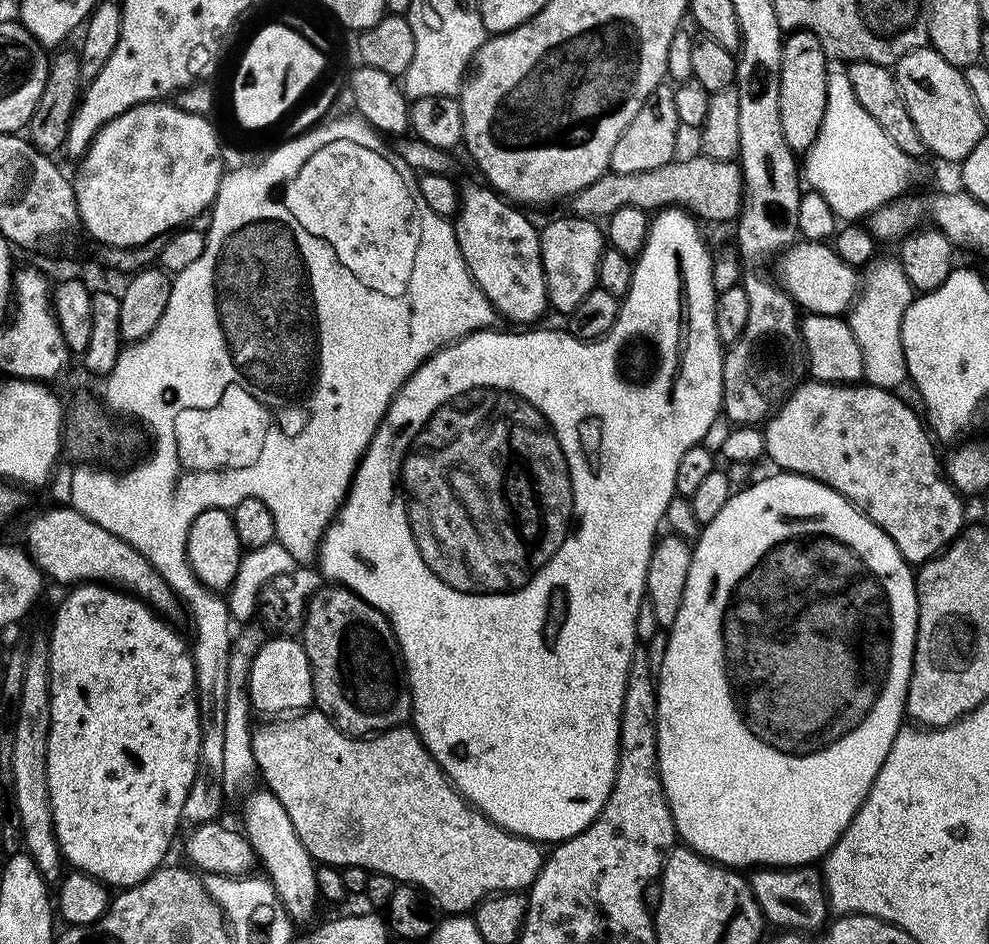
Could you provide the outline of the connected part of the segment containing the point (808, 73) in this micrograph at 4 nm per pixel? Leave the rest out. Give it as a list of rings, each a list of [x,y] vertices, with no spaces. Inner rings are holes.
[[[789,31],[783,37],[783,41],[780,71],[782,135],[786,138],[786,146],[790,146],[792,152],[804,154],[810,146],[814,146],[818,138],[818,130],[822,128],[822,118],[826,114],[830,57],[820,47],[818,38],[809,32]]]

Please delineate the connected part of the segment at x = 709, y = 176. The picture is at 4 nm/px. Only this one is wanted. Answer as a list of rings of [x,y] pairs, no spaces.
[[[703,154],[695,155],[689,160],[674,158],[666,166],[642,170],[638,174],[618,174],[609,170],[571,197],[571,211],[586,220],[600,222],[612,216],[614,210],[622,210],[622,206],[638,206],[638,210],[649,214],[665,208],[682,208],[701,221],[735,221],[744,205],[744,171],[736,160],[715,160]]]

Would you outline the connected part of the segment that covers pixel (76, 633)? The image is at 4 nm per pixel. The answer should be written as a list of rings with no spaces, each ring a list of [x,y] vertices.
[[[85,582],[73,587],[72,592],[60,604],[60,609],[56,612],[56,617],[52,620],[52,632],[48,636],[48,665],[50,666],[50,734],[48,735],[48,797],[52,807],[52,825],[54,834],[58,838],[60,855],[65,861],[68,860],[73,869],[78,872],[85,872],[94,877],[95,880],[102,881],[116,890],[133,888],[140,884],[148,876],[151,876],[157,868],[165,863],[168,856],[168,847],[172,844],[172,839],[176,836],[176,827],[182,824],[182,806],[186,802],[186,794],[190,794],[190,786],[196,781],[196,774],[200,766],[200,711],[196,701],[196,675],[194,674],[194,662],[189,645],[184,644],[184,640],[171,628],[169,621],[165,617],[155,613],[143,600],[138,599],[115,586],[109,586],[103,582]]]

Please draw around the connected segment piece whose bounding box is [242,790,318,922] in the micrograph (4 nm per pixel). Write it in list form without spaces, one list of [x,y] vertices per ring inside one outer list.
[[[267,790],[251,792],[243,797],[245,798],[244,825],[242,825],[244,836],[256,851],[259,867],[261,869],[264,867],[263,875],[271,880],[282,906],[288,912],[288,917],[294,922],[308,920],[315,914],[316,904],[318,905],[315,882],[317,865],[306,850],[306,846],[302,846],[298,830],[294,830],[294,822],[290,822],[290,814],[286,814],[282,802],[278,802],[278,798],[274,798],[274,794]]]

